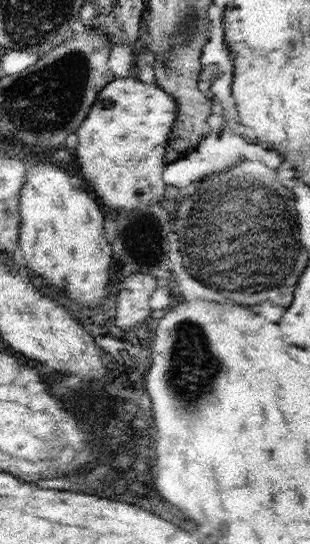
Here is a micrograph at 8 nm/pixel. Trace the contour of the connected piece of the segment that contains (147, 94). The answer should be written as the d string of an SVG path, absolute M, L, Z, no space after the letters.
M114 78L110 84L106 84L92 104L88 116L84 122L76 128L78 146L76 146L76 160L80 166L80 172L84 180L88 182L88 188L94 192L96 200L106 208L120 208L116 212L134 210L140 204L154 204L164 200L164 188L162 182L162 170L164 170L164 142L168 138L170 126L176 116L176 102L168 92L164 92L156 82L146 84L138 78Z

